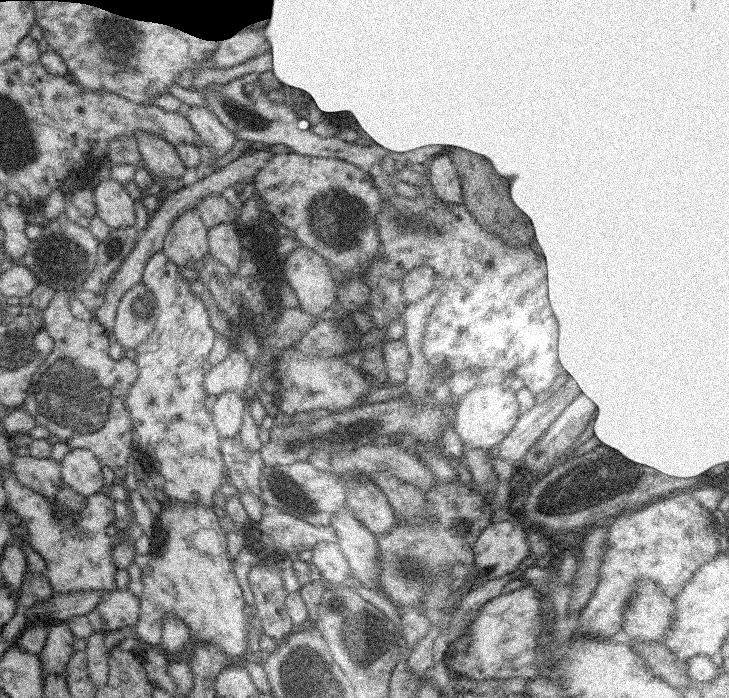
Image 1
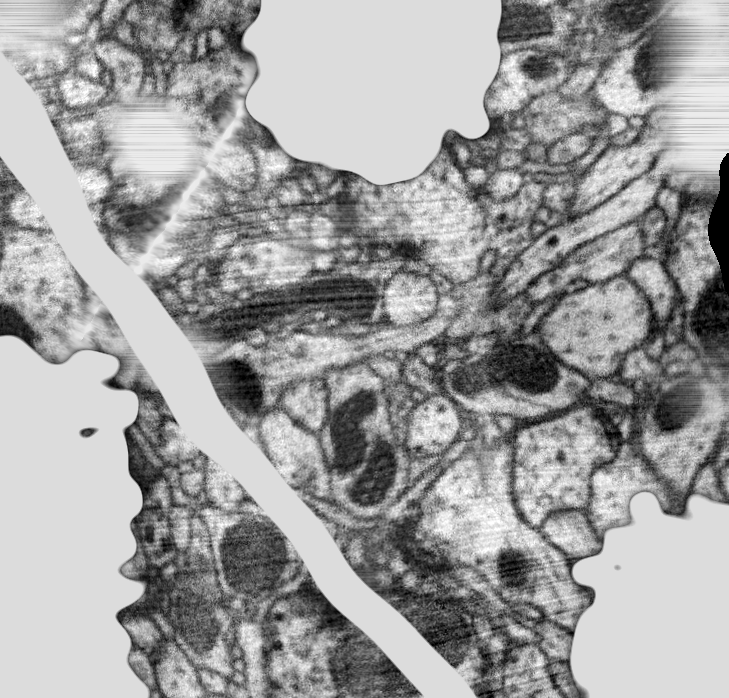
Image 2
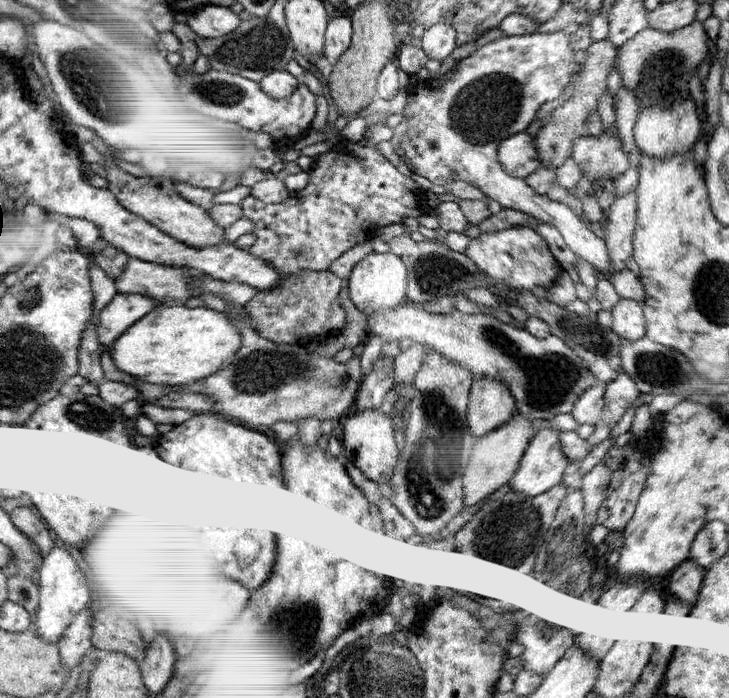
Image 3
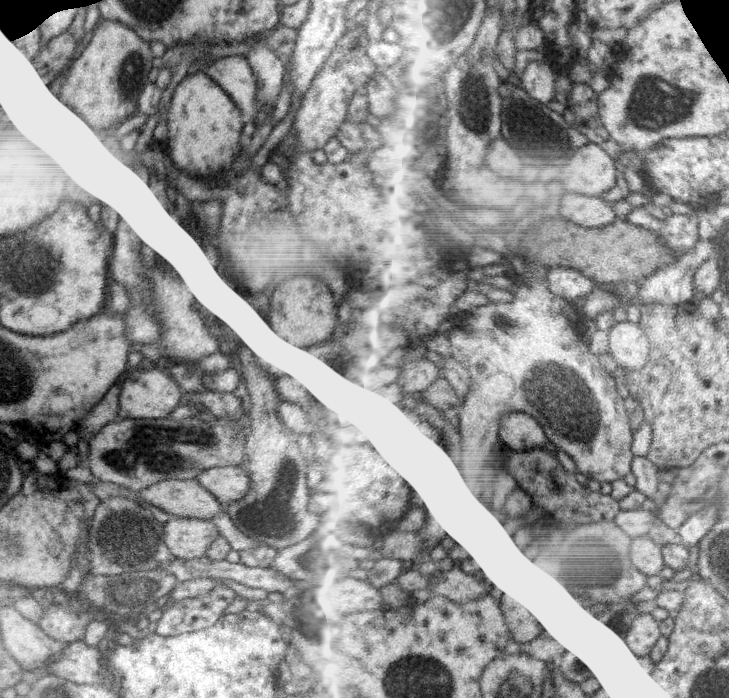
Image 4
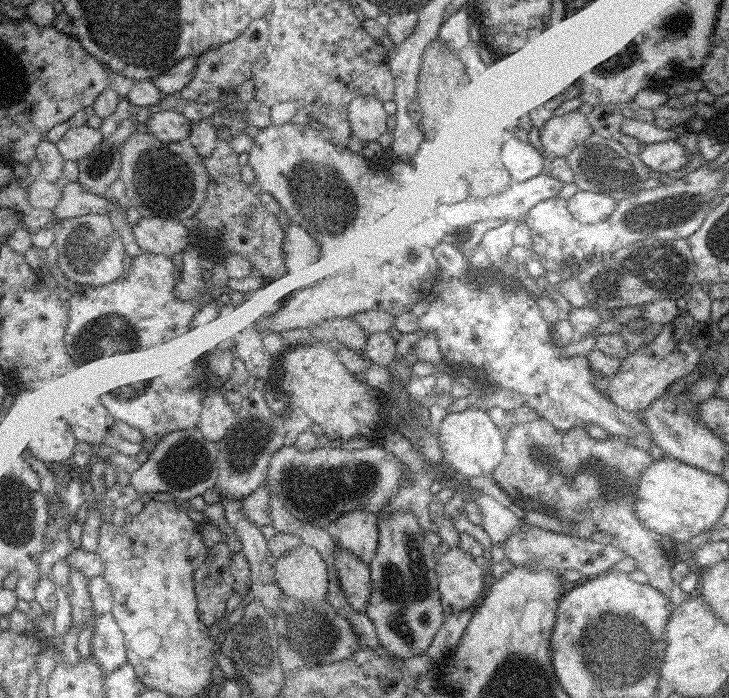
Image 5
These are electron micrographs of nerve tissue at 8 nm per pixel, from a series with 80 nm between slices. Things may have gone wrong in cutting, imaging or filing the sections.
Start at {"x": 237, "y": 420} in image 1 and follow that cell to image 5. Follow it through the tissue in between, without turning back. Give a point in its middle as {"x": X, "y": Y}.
{"x": 218, "y": 417}

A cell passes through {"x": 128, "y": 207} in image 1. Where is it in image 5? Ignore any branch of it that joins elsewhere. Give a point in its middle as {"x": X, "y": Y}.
{"x": 78, "y": 143}

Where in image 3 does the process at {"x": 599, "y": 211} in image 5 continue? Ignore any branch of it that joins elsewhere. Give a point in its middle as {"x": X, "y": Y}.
{"x": 279, "y": 85}

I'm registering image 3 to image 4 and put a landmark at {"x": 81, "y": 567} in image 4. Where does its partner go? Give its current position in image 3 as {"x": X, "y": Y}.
{"x": 500, "y": 619}

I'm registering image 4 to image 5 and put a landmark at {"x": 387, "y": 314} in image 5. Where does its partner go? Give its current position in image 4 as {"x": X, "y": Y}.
{"x": 451, "y": 356}

